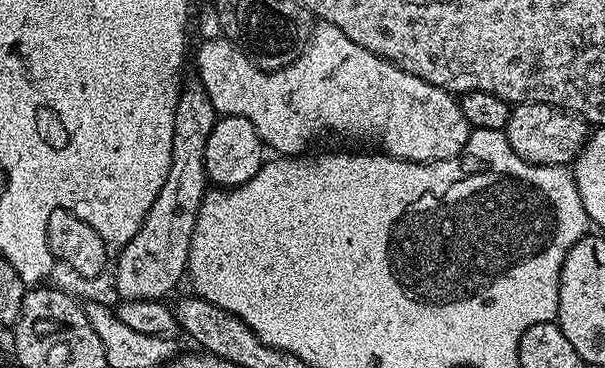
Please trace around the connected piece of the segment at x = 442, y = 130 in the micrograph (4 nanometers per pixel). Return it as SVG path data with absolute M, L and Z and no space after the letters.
M317 24L302 55L285 69L273 72L276 75L277 154L303 154L300 152L311 141L326 136L328 129L340 137L377 137L379 148L399 161L445 161L459 157L468 142L470 126L453 94L418 79L418 75L402 71L394 63L366 51L366 47L358 47L354 39L346 39L333 25Z

